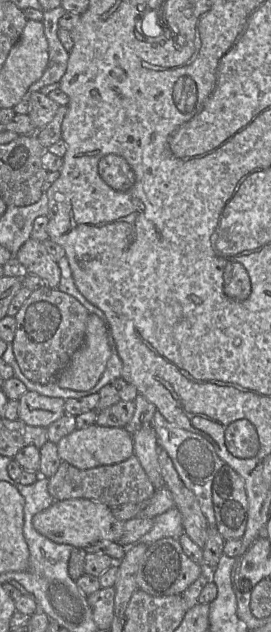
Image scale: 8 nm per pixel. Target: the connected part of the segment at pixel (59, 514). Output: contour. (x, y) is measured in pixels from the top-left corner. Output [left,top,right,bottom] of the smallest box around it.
[32,498,124,548]

